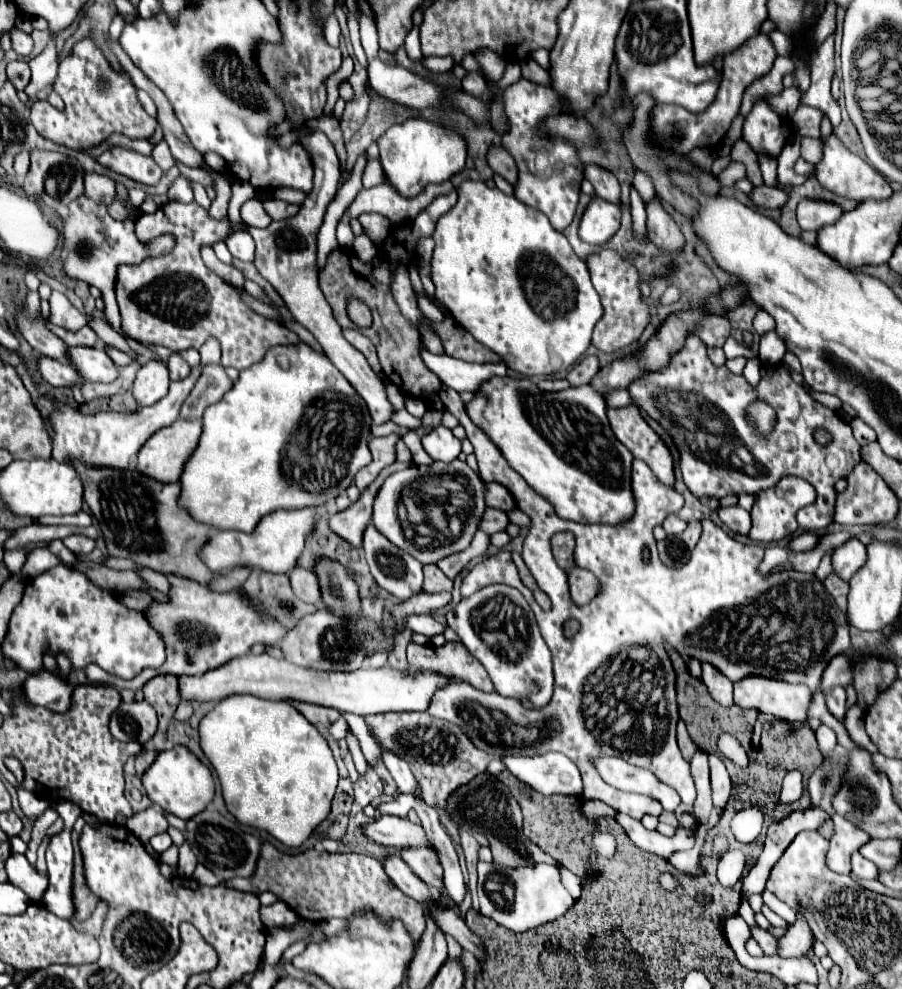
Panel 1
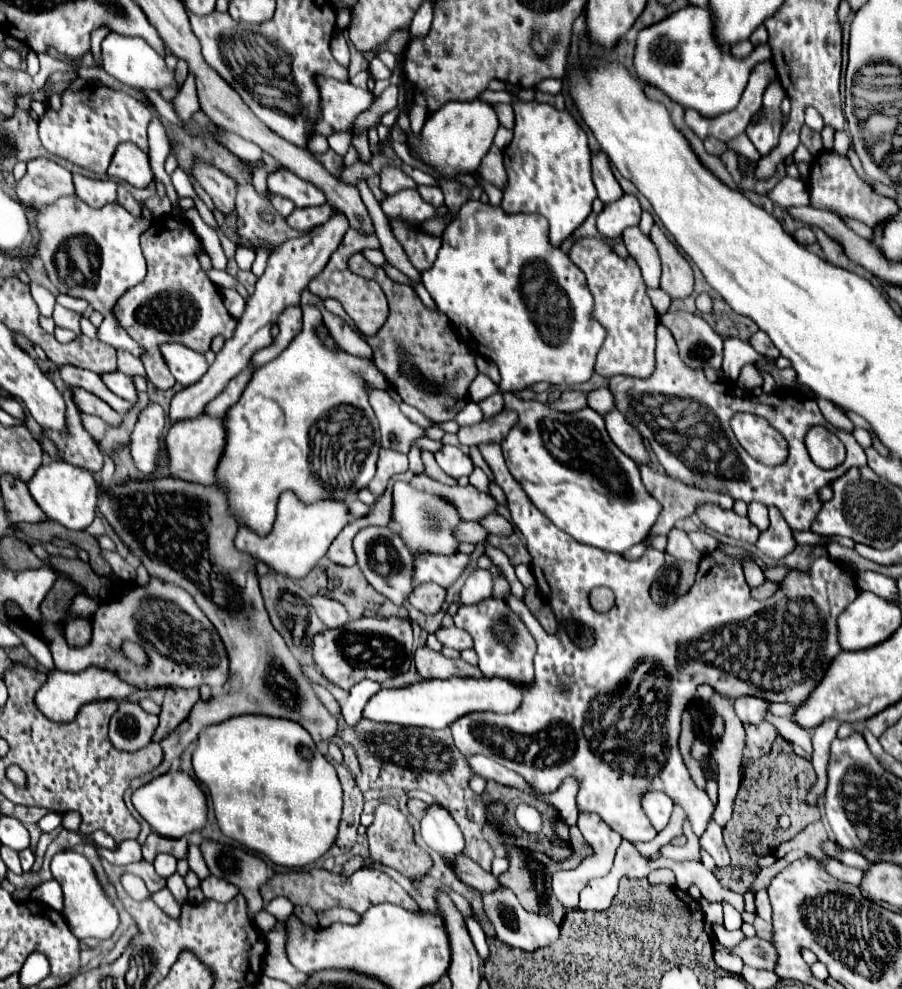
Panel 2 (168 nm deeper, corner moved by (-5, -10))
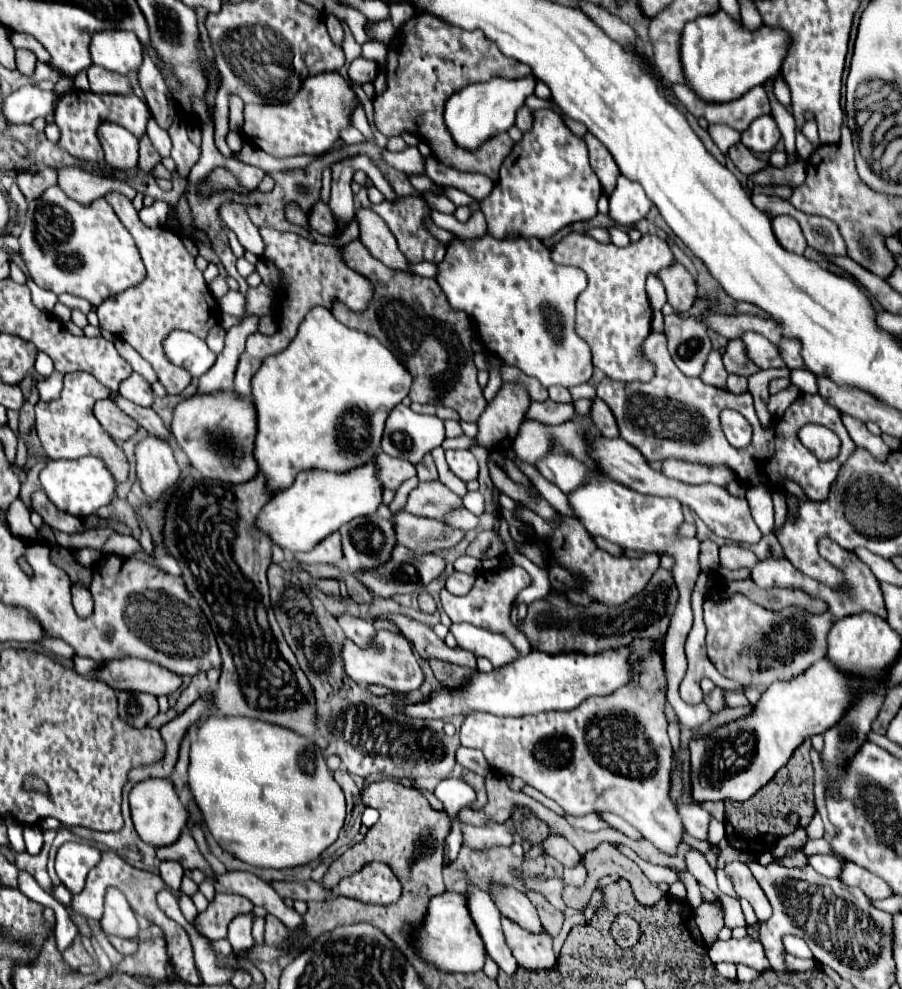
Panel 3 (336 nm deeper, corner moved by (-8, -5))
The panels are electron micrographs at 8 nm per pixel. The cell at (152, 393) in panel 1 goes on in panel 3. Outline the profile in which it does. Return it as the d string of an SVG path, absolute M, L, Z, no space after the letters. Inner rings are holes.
M146 435L134 451L136 475L148 497L158 499L180 479L180 469L174 459L172 445L156 435Z

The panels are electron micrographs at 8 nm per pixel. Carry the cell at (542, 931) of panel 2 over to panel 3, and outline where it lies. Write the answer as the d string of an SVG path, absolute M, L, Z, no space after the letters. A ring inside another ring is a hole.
M502 917L502 929L520 967L532 971L554 967L556 955L552 949L552 937L546 931L542 931L542 935L530 935L530 931L522 931L518 923L510 923L506 917Z

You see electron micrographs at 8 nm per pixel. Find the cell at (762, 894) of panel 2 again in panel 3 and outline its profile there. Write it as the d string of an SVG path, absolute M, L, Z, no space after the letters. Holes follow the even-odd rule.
M734 861L734 863L726 863L726 865L724 865L724 871L730 875L736 895L750 901L750 905L754 907L758 919L760 919L760 921L770 919L772 907L770 907L770 903L768 903L762 887L758 885L758 881L750 875L750 869L748 869L744 863Z

